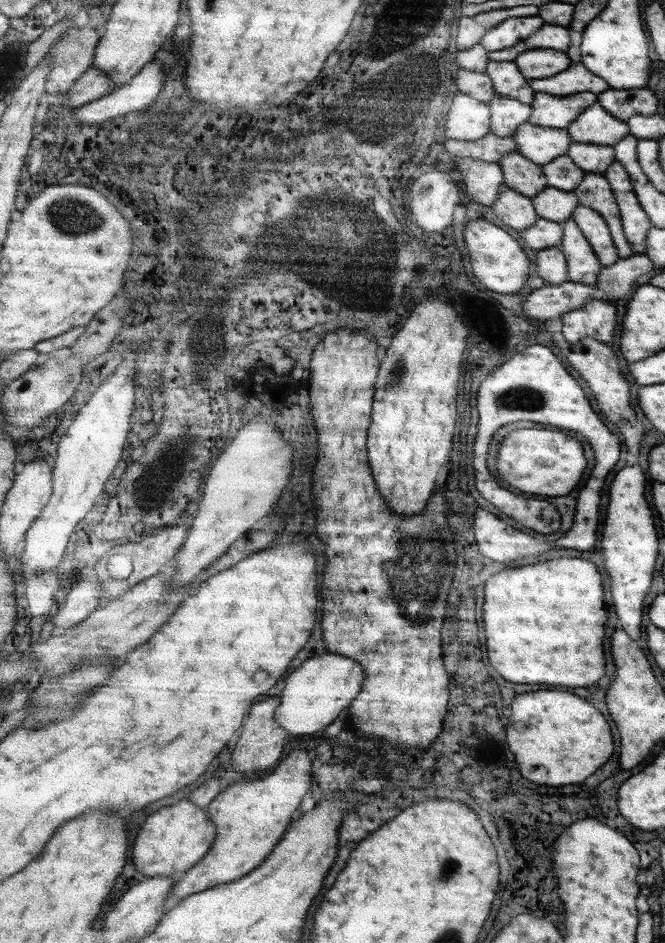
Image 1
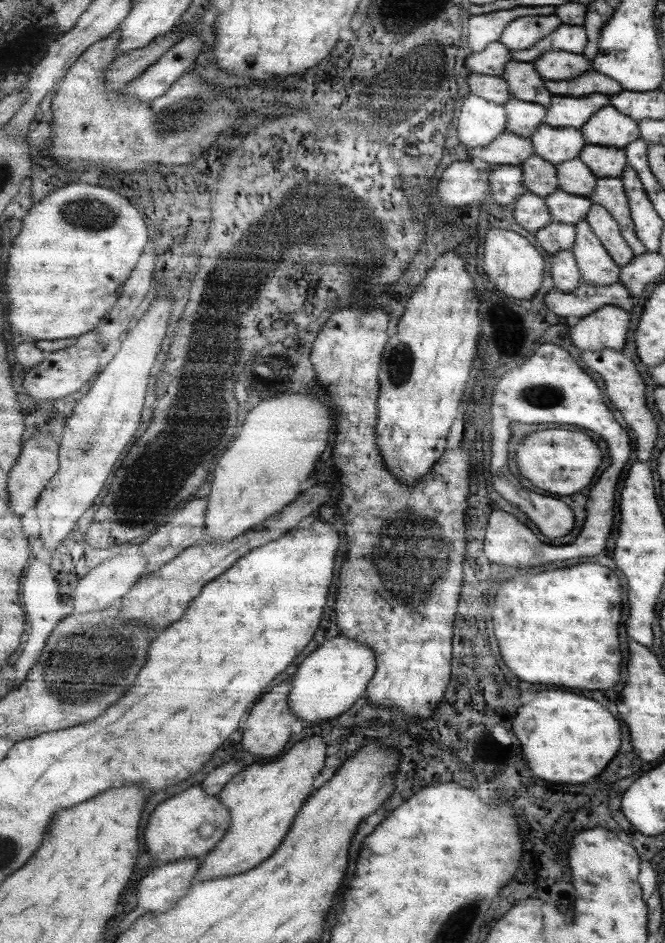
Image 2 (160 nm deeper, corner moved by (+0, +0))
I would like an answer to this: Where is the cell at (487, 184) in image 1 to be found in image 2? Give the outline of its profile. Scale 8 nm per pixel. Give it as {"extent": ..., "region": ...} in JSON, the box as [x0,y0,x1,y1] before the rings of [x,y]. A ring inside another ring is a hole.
{"extent":[489,165,525,205],"region":[[[495,165],[489,175],[490,199],[499,205],[513,204],[525,191],[522,185],[522,168],[511,165]]]}

